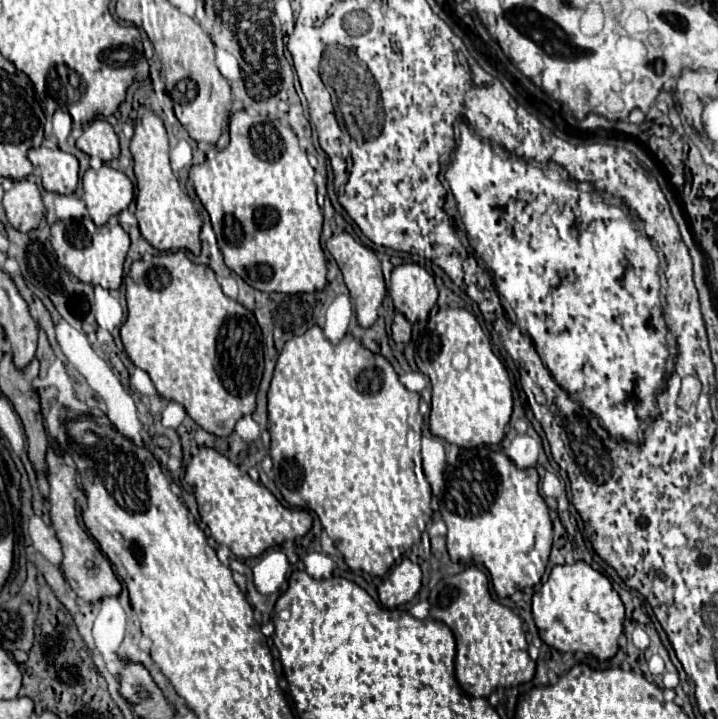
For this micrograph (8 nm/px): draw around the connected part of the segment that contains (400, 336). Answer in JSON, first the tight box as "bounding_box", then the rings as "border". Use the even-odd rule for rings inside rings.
{"bounding_box":[392,312,412,344],"border":[[[398,312],[392,322],[392,338],[396,344],[406,344],[411,339],[412,324]]]}

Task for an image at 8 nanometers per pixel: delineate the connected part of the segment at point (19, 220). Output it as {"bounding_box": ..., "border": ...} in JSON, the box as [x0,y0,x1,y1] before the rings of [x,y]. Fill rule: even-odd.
{"bounding_box":[2,180,46,232],"border":[[[30,180],[14,182],[14,186],[4,194],[2,204],[8,222],[20,232],[30,232],[38,228],[40,220],[46,216],[46,206],[42,202],[40,190]]]}

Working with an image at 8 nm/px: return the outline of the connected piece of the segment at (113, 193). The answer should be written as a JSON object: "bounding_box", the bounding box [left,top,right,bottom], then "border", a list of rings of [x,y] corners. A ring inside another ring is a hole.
{"bounding_box":[82,164,134,226],"border":[[[104,164],[100,170],[88,170],[82,178],[84,200],[96,226],[108,222],[110,216],[126,210],[134,198],[134,186],[124,172]]]}

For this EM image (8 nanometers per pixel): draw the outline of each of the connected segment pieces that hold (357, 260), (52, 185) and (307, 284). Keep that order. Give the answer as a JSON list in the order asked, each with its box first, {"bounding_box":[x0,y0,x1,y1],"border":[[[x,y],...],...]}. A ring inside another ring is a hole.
[{"bounding_box":[326,234,386,328],"border":[[[338,234],[338,236],[332,236],[328,242],[326,242],[326,248],[328,252],[334,256],[342,276],[344,276],[344,284],[348,286],[350,290],[350,298],[354,300],[354,306],[356,306],[356,318],[358,318],[358,324],[364,326],[364,328],[370,328],[376,318],[378,318],[378,308],[386,296],[386,284],[384,284],[384,276],[382,276],[382,268],[380,268],[380,260],[376,258],[376,254],[362,246],[360,242],[356,242],[350,234]]]},{"bounding_box":[28,148,79,194],"border":[[[32,148],[28,158],[35,167],[35,172],[40,172],[42,185],[48,192],[54,194],[74,194],[78,186],[79,161],[74,154],[62,152],[60,148]]]},{"bounding_box":[190,110,327,292],"border":[[[244,110],[236,112],[230,120],[230,144],[216,154],[214,162],[192,166],[190,180],[200,202],[210,214],[210,221],[218,238],[218,246],[224,254],[226,266],[234,270],[246,284],[262,292],[320,292],[327,285],[327,260],[320,246],[322,210],[316,202],[314,170],[315,176],[319,171],[319,176],[326,175],[326,179],[327,172],[319,165],[318,154],[309,155],[302,148],[290,126],[286,126],[286,136],[276,136],[278,124],[284,122],[268,120],[262,116],[250,116]],[[286,184],[288,192],[292,192],[294,196],[294,200],[290,202],[286,202]]]}]

